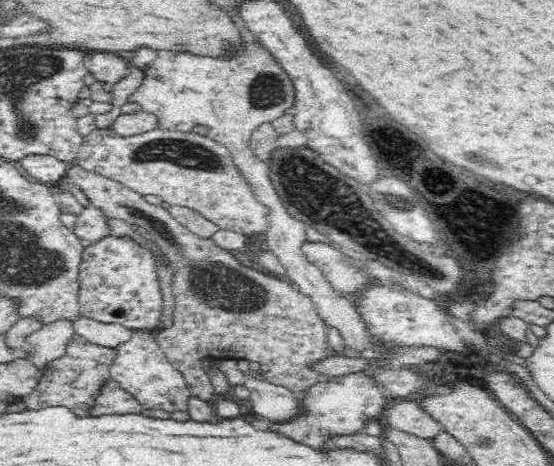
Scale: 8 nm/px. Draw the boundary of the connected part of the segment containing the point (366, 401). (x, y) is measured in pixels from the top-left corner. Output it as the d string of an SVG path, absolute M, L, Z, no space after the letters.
M343 374L336 375L334 381L325 381L321 379L309 386L307 392L303 392L301 396L301 403L303 404L303 416L295 418L293 422L279 422L274 423L270 430L275 430L295 442L301 442L301 444L307 444L315 450L323 450L329 446L327 440L331 434L355 434L355 432L364 431L368 423L371 421L378 421L379 418L385 416L386 408L391 400L392 396L387 393L382 386L375 384L369 376L363 376L363 374Z

